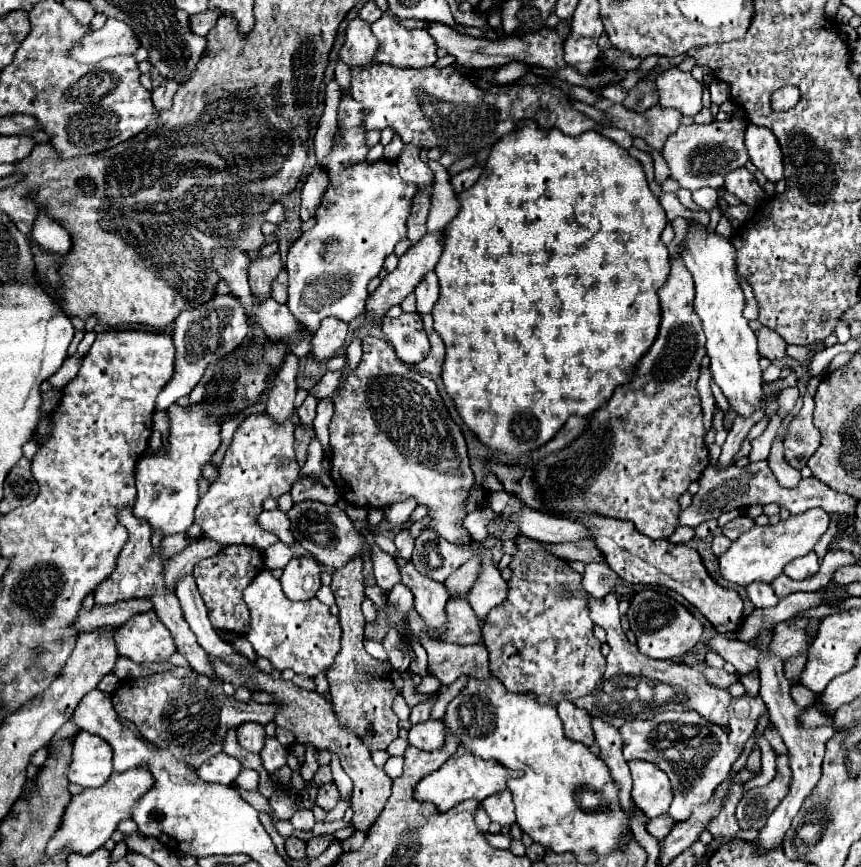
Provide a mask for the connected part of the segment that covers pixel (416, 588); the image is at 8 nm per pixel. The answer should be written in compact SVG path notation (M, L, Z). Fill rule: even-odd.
M409 560L405 566L399 568L401 582L413 592L415 596L415 610L421 614L421 618L427 622L427 626L443 632L443 624L447 620L445 616L445 604L449 600L449 592L445 584L435 582L413 566Z

